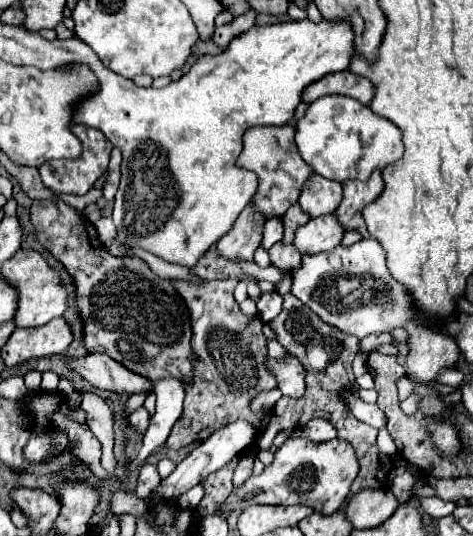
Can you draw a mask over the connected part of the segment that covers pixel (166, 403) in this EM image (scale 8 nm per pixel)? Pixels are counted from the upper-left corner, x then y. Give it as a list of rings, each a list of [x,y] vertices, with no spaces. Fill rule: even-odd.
[[[175,378],[159,380],[155,384],[155,396],[157,396],[157,412],[151,418],[149,430],[143,438],[143,448],[139,450],[137,457],[131,461],[127,472],[131,472],[138,464],[144,462],[157,446],[165,444],[167,436],[171,434],[173,424],[179,420],[179,416],[183,412],[185,390],[183,390],[179,380],[175,380]]]

